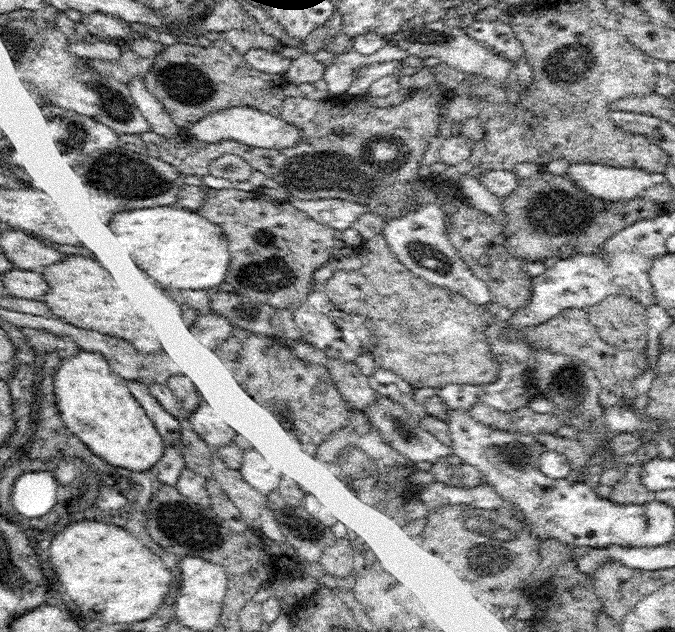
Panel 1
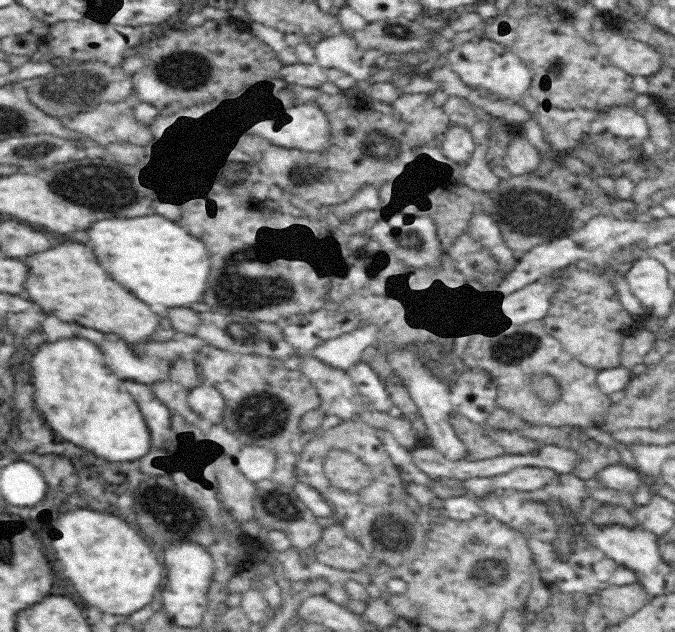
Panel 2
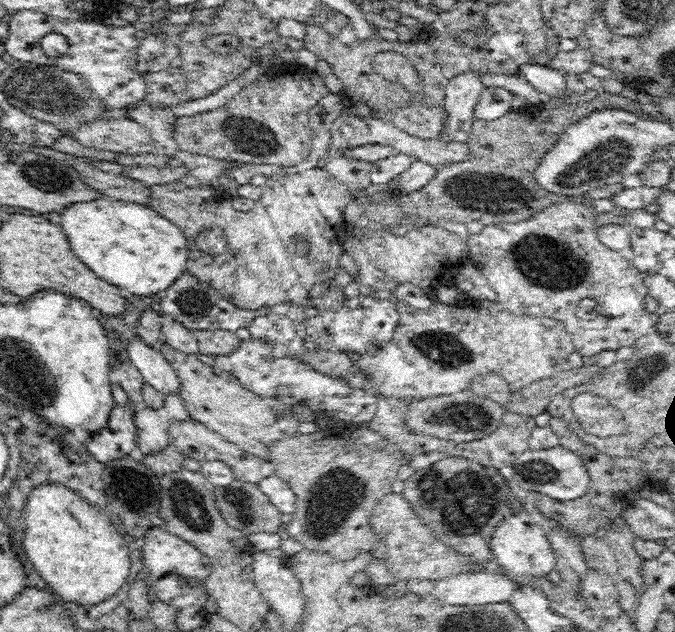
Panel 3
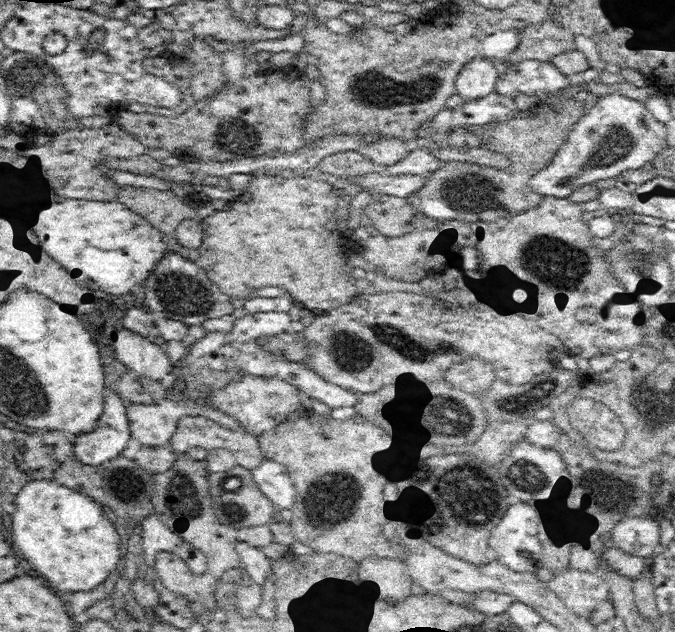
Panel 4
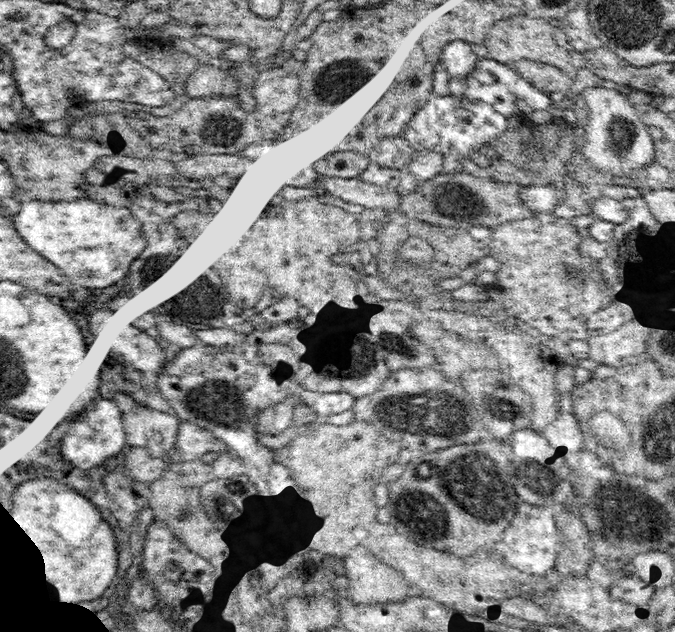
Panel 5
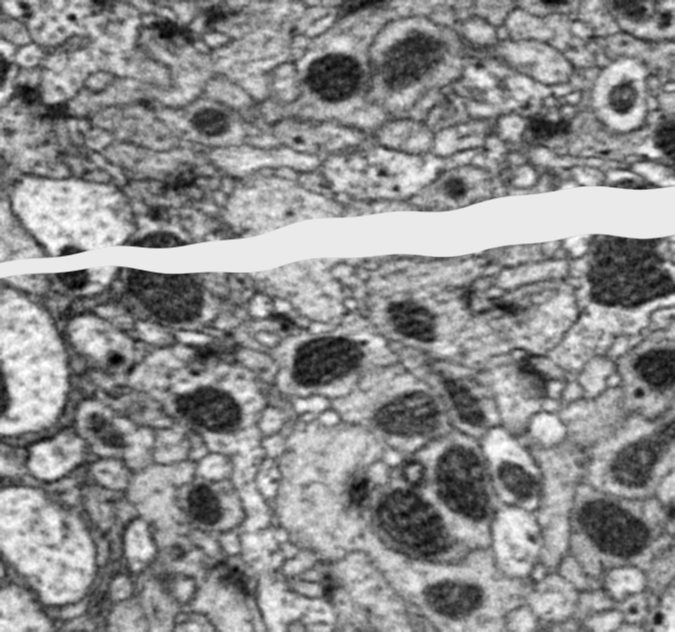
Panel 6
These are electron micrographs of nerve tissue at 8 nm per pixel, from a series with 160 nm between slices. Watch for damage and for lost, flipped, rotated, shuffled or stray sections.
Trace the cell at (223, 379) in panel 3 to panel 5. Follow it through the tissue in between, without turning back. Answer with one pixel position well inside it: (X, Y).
(275, 419)

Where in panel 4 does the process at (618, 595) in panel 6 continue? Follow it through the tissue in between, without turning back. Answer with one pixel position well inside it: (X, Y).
(639, 537)

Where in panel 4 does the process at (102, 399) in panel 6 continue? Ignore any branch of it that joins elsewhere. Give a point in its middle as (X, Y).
(153, 425)

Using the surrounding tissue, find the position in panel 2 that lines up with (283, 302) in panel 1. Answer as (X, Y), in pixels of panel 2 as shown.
(278, 319)

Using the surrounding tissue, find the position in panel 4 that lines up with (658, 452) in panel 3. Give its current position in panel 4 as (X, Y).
(661, 462)

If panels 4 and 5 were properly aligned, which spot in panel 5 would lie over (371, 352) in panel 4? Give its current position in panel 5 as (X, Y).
(380, 357)

